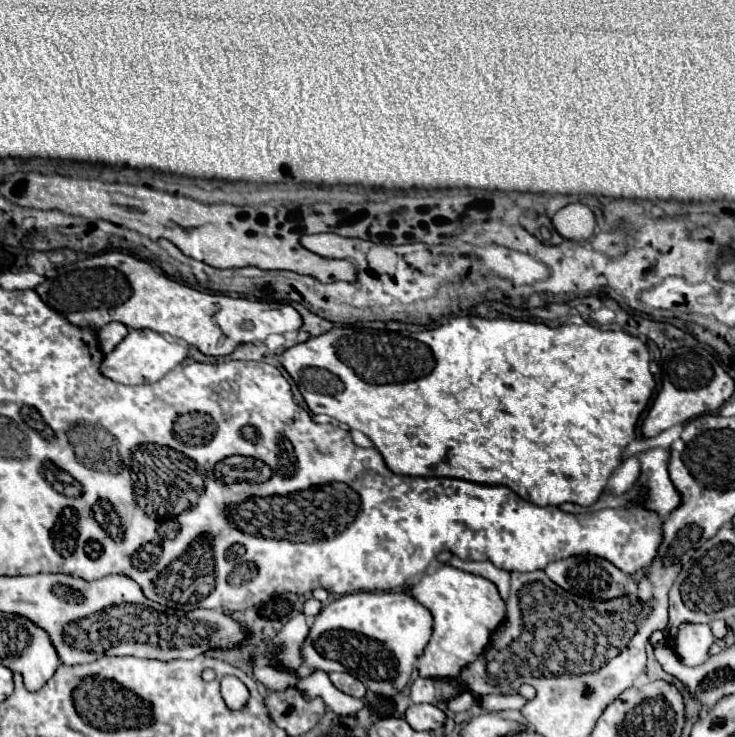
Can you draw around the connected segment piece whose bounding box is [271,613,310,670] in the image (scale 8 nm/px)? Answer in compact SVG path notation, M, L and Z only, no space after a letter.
M304 614L294 616L283 626L283 630L271 640L275 648L279 648L277 662L285 664L285 668L297 670L303 664L303 642L309 636L310 627L305 622Z

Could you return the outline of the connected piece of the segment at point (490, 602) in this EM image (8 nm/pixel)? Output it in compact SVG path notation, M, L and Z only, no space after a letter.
M441 566L435 574L425 574L409 590L413 598L433 612L435 626L431 642L423 656L417 660L417 670L423 678L447 678L457 676L461 668L483 652L491 634L505 620L505 602L497 592L497 586L483 576L461 572L453 566Z

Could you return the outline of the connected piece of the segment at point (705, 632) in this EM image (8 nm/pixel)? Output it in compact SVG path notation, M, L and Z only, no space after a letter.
M683 622L679 626L677 636L673 638L673 648L683 664L697 666L709 658L707 650L713 642L715 642L715 638L713 638L711 628L707 624Z

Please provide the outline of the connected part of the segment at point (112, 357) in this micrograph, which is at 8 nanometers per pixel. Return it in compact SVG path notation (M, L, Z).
M129 330L129 334L115 346L115 350L103 358L99 372L113 382L135 386L143 382L161 380L169 370L173 370L185 358L187 358L187 348L181 346L179 342L169 342L153 330Z

